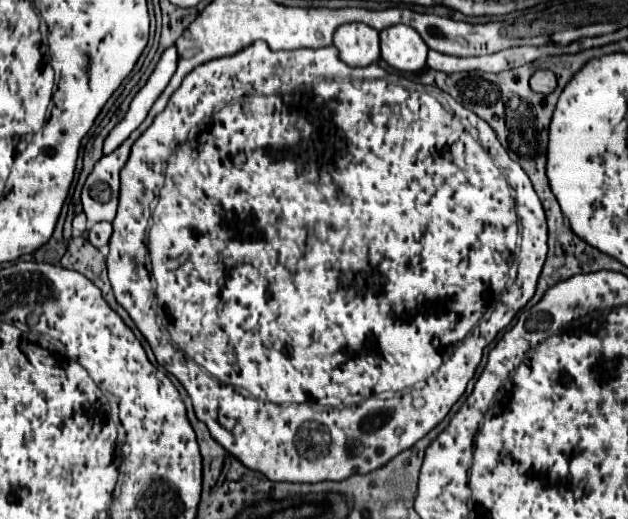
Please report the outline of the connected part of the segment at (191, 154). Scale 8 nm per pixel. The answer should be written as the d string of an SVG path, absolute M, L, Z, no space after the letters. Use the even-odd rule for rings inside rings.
M255 41L255 43L253 43L253 45L249 45L249 47L247 47L247 49L243 49L243 51L239 51L239 53L235 53L235 55L233 55L233 57L221 57L221 59L213 59L213 61L207 61L207 63L205 63L205 65L199 65L199 67L197 67L197 69L193 69L193 71L191 71L191 73L189 73L189 75L187 75L187 77L185 77L185 79L183 79L183 83L181 83L181 87L179 87L179 89L177 89L177 91L175 91L175 93L173 93L173 95L171 95L171 99L169 99L169 103L167 103L167 107L165 107L165 109L163 109L163 111L161 111L161 113L159 113L159 115L157 115L157 117L155 117L155 119L153 119L153 123L151 123L151 127L149 127L149 129L147 129L147 131L145 131L145 133L143 133L143 135L141 135L141 137L139 137L139 139L137 139L137 143L133 143L133 151L131 151L131 155L129 155L129 163L125 163L125 167L123 167L123 169L121 169L121 199L119 199L119 209L117 209L117 217L115 217L115 219L113 219L113 235L111 235L111 239L109 239L109 255L107 255L107 269L109 269L109 281L111 281L111 287L113 287L113 293L115 293L115 299L117 299L117 303L119 303L119 305L121 305L121 307L123 307L123 309L125 309L125 311L127 311L127 313L129 313L129 317L131 317L131 319L133 319L133 323L135 323L135 325L137 325L137 329L139 329L139 331L141 331L141 333L143 333L143 337L145 337L145 339L147 339L147 341L149 341L149 345L151 345L151 349L153 349L153 353L155 353L155 359L157 359L157 363L159 363L159 365L161 365L161 367L165 367L165 369L167 369L167 371L169 371L169 373L173 373L173 375L175 375L175 377L177 377L177 379L179 379L179 383L181 383L181 385L183 385L183 387L185 387L185 391L187 391L187 393L189 393L189 397L191 397L191 401L193 401L193 409L195 409L195 415L197 415L197 419L201 419L201 421L203 421L203 423L205 423L205 425L207 425L207 429L209 429L209 433L211 433L211 435L213 435L213 439L217 439L217 443L221 443L221 447L225 447L225 449L227 449L227 451L229 451L229 453L231 453L231 455L233 455L233 457L235 457L235 459L241 459L241 463L245 463L245 467L249 467L249 469L253 469L253 471L259 471L259 473L263 473L263 475L265 475L265 477L267 477L267 479L271 479L271 481L287 481L287 483L321 483L321 481L343 481L343 479L349 479L349 477L351 477L351 475L367 475L367 473L371 473L371 471L377 471L377 469L379 469L379 467L383 467L383 465L387 465L387 463L389 463L389 461L391 461L391 459L393 459L393 457L397 457L397 455L399 455L399 453L403 453L403 451L407 451L407 449L409 449L409 447L413 447L413 445L415 445L415 443L417 443L417 441L419 441L419 439L421 439L421 437L425 437L425 435L427 435L427 433L429 433L429 431L431 431L431 429L435 429L435 427L437 427L437 423L441 423L441 421L443 421L443 417L445 417L445 415L447 415L447 413L449 413L449 411L451 411L451 407L453 407L453 405L455 405L455 403L457 403L457 399L459 399L459 397L461 397L461 395L463 395L463 393L465 393L465 387L467 387L467 383L469 383L469 379L471 379L471 377L473 377L473 375L475 375L475 369L477 369L477 365L479 365L479 363L481 363L481 357L483 357L483 349L485 349L485 347L487 347L487 345L489 345L489 343L491 343L491 341L493 341L493 339L495 339L495 337L497 337L497 333L499 333L499 331L503 331L503 329L505 329L505 327L507 327L507 325L509 325L509 323L511 323L511 321L513 321L513 317L515 317L515 313L517 313L517 311L519 311L519 309L521 309L521 307L525 307L525 303L527 303L527 301L529 301L529 299L531 299L531 297L533 297L533 295L535 295L535 283L537 283L537 279L535 279L535 277L539 277L539 275L541 275L541 273L537 273L537 271L541 271L541 269L543 269L543 263L545 263L545 257L547 257L547 223L545 223L545 213L543 213L543 207L541 207L541 201L539 201L539 197L537 197L537 193L535 193L535 189L533 189L533 185L531 185L531 181L529 181L529 177L527 177L527 175L525 175L525 171L523 171L523 169L521 169L521 167L519 167L519 163L515 163L515 161L513 161L513 159L511 159L511 157L510 157L510 156L509 156L509 155L507 155L507 151L505 151L505 148L504 148L504 147L503 147L503 146L502 146L502 145L501 145L501 143L500 143L500 142L499 142L499 143L491 143L491 147L487 147L487 145L483 145L483 135L481 135L481 129L483 129L483 127L485 127L485 129L487 129L487 127L489 127L489 125L487 125L487 123L479 123L479 121L477 121L477 117L478 117L478 116L477 116L477 115L473 115L473 113L469 113L469 111L468 111L468 110L469 110L469 109L467 109L467 108L466 108L466 107L463 107L463 109L459 109L459 111L461 111L461 113L457 113L457 111L449 111L449 109L445 109L445 105L443 105L443 103L441 103L441 101L439 101L439 95L443 95L443 93L445 93L445 92L444 92L444 91L441 91L441 90L440 90L440 89L438 89L438 88L437 88L437 87L434 87L434 86L426 86L426 85L421 85L421 83L418 83L418 82L417 82L417 83L416 83L416 82L415 82L415 81L413 81L413 80L411 80L411 79L409 79L409 78L408 78L408 77L406 77L406 76L404 76L404 75L401 75L401 74L400 74L400 75L395 75L395 73L393 73L393 75L391 75L391 73L387 73L387 71L385 71L385 69L381 69L381 67L379 67L379 65L375 65L375 63L373 63L373 65L367 65L367 67L359 67L359 69L351 69L351 67L349 67L349 65L345 65L345 63L343 63L343 61L341 61L341 59L339 59L339 57L337 57L337 49L335 49L335 47L323 47L323 49L295 49L295 51L277 51L277 53L275 53L275 51L271 51L271 49L269 49L269 45L267 45L267 43L265 43L265 41ZM519 221L521 221L521 227L523 227L523 233L521 233L521 257L519 257L519 271L517 271L517 275L515 275L515 283L513 283L513 285L511 285L511 287L507 287L507 283L509 283L509 279L511 279L511 267L513 267L513 263L515 263L515 247L517 247L517 237L519 237ZM146 231L147 231L147 243L149 243L149 263L151 263L151 269L149 269L149 271L148 271L148 270L147 270L147 269L146 269L146 267L145 267L145 257L148 257L148 247L145 247L145 239L146 239ZM417 395L419 395L419 397L423 397L423 399L425 399L425 401L427 401L427 403L425 403L425 407L423 407L423 409L413 409L413 405L411 405L411 401L413 401L413 399L415 399L415 397L417 397ZM303 427L305 427L305 433L303 433L303 453L301 453L301 449L299 449L299 447L301 447L301 445L299 445L299 443L297 443L297 441L299 441L299 433L301 433L301 429L303 429Z

